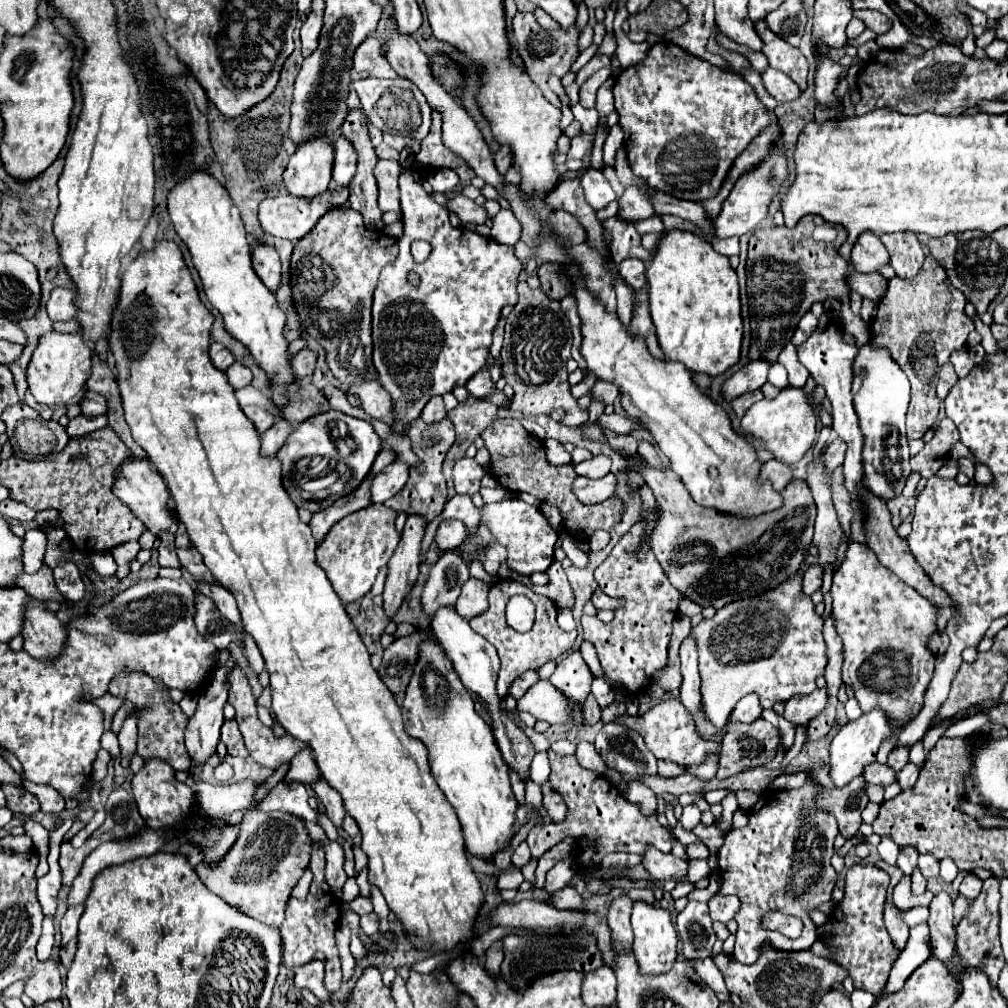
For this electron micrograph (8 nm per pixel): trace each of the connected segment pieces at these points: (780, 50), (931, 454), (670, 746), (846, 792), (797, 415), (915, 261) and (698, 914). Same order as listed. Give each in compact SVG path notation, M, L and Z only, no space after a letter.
M760 20L756 26L758 36L764 42L762 54L768 58L770 68L776 68L784 74L788 74L804 92L806 90L806 76L808 76L808 62L802 56L802 52L794 46L788 46L788 42L784 42L780 36L772 34L772 30L766 28L766 22Z
M944 418L936 430L934 430L934 438L930 442L924 444L922 452L916 454L910 464L912 464L912 470L918 472L920 476L924 478L930 478L934 476L946 462L946 456L950 454L952 446L960 440L960 434L958 434L958 428L954 426L954 422L950 418Z
M668 700L668 702L658 702L654 708L650 708L644 716L622 716L620 720L616 722L622 722L630 728L636 728L646 746L654 752L656 758L660 760L670 760L670 762L676 762L676 764L682 764L682 766L692 766L692 764L700 764L706 754L714 752L716 748L720 748L716 742L706 742L702 738L698 738L696 734L696 726L694 726L694 720L690 720L690 714L686 712L686 708L678 702L678 700Z
M856 776L848 786L844 788L824 788L818 786L818 797L816 796L816 804L824 806L830 814L836 816L838 826L840 826L840 834L848 840L854 838L858 834L858 828L862 824L860 812L866 808L868 804L868 796L864 792L864 778Z
M786 386L780 390L776 398L764 398L748 408L742 418L742 430L760 438L766 450L770 450L776 456L776 460L790 466L796 464L810 450L816 438L816 410L802 388Z
M882 234L880 240L890 254L890 266L896 276L912 278L918 274L924 264L924 252L916 234Z
M688 902L688 906L678 914L676 928L682 942L682 954L688 960L710 958L716 934L712 930L708 904Z

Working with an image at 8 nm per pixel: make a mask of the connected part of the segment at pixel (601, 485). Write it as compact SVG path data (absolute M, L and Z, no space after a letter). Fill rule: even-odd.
M606 474L604 478L598 478L598 480L576 478L576 482L572 484L572 490L582 504L598 504L598 502L606 500L608 496L612 496L614 488L616 488L614 474Z

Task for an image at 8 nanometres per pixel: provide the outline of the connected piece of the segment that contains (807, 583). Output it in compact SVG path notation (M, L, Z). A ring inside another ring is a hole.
M810 566L804 574L804 594L814 594L822 586L822 566Z

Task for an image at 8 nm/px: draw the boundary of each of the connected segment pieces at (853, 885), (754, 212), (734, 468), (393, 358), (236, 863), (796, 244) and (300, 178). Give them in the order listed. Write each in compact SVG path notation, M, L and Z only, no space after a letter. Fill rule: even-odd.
M852 866L846 872L844 898L838 904L838 910L828 916L826 924L818 926L818 938L832 950L830 960L848 970L854 986L886 986L892 964L900 954L900 950L892 946L882 920L888 882L890 876L876 866Z
M776 146L770 150L770 154L766 156L766 160L756 166L754 170L746 172L734 186L734 190L730 192L730 196L724 200L722 210L718 214L718 218L714 220L714 230L716 230L716 238L730 238L730 236L742 236L746 232L752 232L764 218L768 212L768 204L772 200L774 194L780 192L782 182L788 176L788 166L786 166L786 156L782 154L782 150Z
M564 260L560 262L560 274L568 280L568 292L576 300L578 316L582 320L582 346L580 354L588 364L588 370L596 374L598 380L614 382L622 396L622 408L630 418L636 418L652 436L654 444L668 456L670 468L676 472L676 476L682 478L686 490L698 502L700 506L713 508L721 513L730 514L739 518L760 516L764 512L772 512L782 506L782 496L772 488L768 480L760 478L760 466L762 462L756 456L756 450L746 440L744 434L738 434L732 428L728 412L714 404L710 396L700 392L696 382L692 380L690 370L682 362L672 360L660 360L654 358L648 352L646 342L640 336L630 336L628 328L622 326L616 312L608 312L604 304L586 288L584 278L580 274L580 268L576 260Z
M404 172L404 174L400 176L400 206L402 206L402 222L404 222L404 236L398 240L400 250L398 250L396 260L382 268L380 278L378 278L378 286L376 286L376 290L374 290L374 302L372 302L372 318L374 318L374 320L372 320L374 366L376 366L378 374L380 374L380 384L388 390L388 394L392 396L392 400L394 400L394 404L396 404L396 426L392 428L396 434L404 434L404 424L416 420L416 418L420 416L422 408L426 406L426 402L428 402L432 396L442 396L442 394L446 394L446 392L452 392L454 386L464 386L470 376L474 376L478 370L484 368L486 358L488 358L488 350L490 350L490 344L492 344L492 330L494 330L494 326L496 326L496 322L498 322L498 318L500 318L500 310L502 310L506 304L512 304L512 306L514 306L516 300L518 300L518 294L516 294L516 280L518 280L518 274L520 274L520 270L522 270L522 262L514 256L514 248L512 248L512 246L498 244L498 242L492 240L490 236L480 236L478 232L472 232L472 230L468 230L468 228L454 228L454 226L450 224L450 220L448 220L446 208L440 206L440 204L436 204L436 202L428 196L428 192L426 192L418 182L414 182L414 178L412 178L410 172ZM414 240L426 240L426 242L430 242L430 246L432 246L430 256L428 256L424 262L420 262L420 264L416 264L414 258L410 256L410 244L412 244ZM410 270L418 274L418 278L420 278L418 284L412 284L412 282L408 280L408 274L406 274L406 272L410 272Z
M248 812L240 824L240 836L226 858L218 864L198 864L194 872L208 890L224 902L242 908L248 916L266 926L284 922L284 908L292 888L310 862L312 840L298 816L288 812Z
M804 216L800 224L790 230L786 226L782 228L762 228L756 230L750 236L750 248L748 248L748 262L746 262L746 276L748 276L748 292L756 292L754 300L754 312L760 312L752 318L752 324L760 324L762 332L758 332L756 340L756 358L766 358L776 362L780 350L790 342L800 318L810 310L814 302L824 302L828 298L836 298L842 302L841 320L844 331L856 336L856 346L864 346L870 340L870 332L867 324L863 320L856 320L850 309L850 286L846 284L846 278L850 276L848 260L844 260L838 252L838 248L846 240L846 230L842 226L832 226L824 222L820 216Z
M312 138L312 142L296 148L284 172L284 184L290 194L314 198L328 188L332 180L332 146L324 138Z

